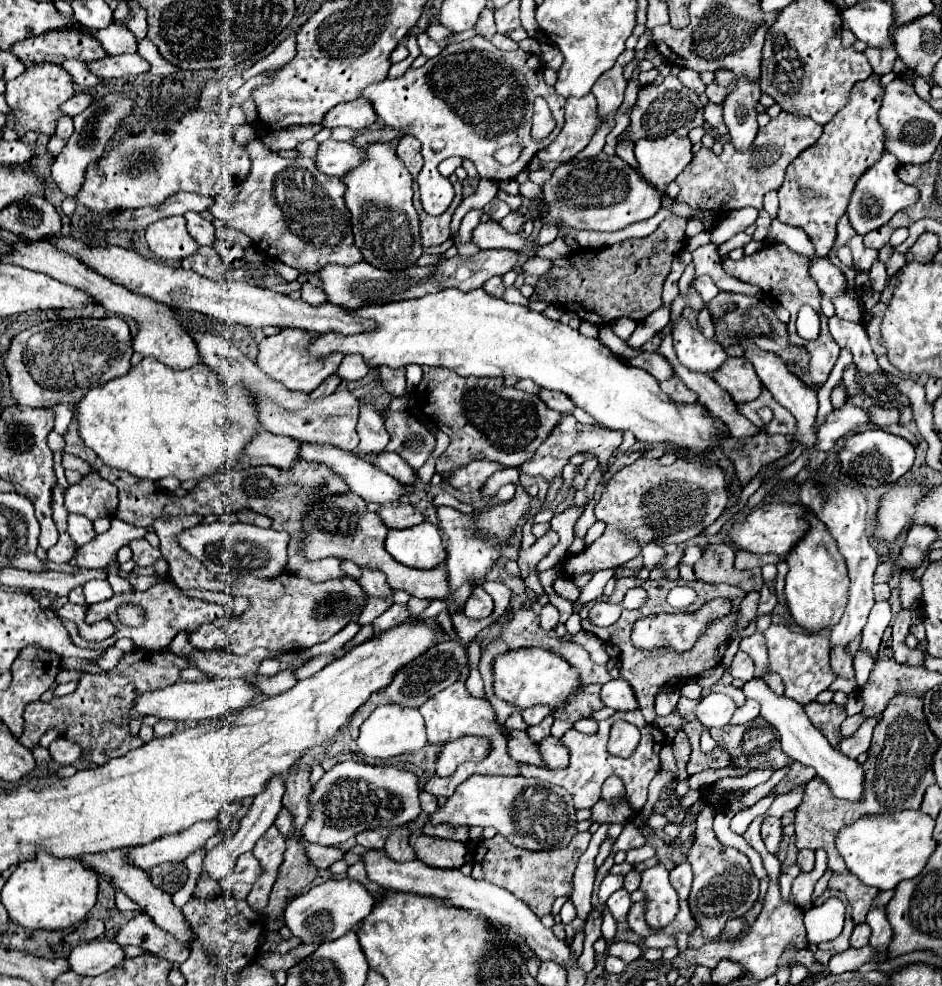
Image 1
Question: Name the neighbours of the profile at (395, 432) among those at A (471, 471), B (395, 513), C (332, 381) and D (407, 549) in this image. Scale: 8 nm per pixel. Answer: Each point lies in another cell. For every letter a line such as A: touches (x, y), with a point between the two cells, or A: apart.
A: apart
B: apart
C: apart
D: apart

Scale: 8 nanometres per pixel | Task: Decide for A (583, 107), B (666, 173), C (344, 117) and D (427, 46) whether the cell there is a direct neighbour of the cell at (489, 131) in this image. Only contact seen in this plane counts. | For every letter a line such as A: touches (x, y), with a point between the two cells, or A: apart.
A: touches (559, 132)
B: apart
C: touches (371, 105)
D: touches (436, 55)

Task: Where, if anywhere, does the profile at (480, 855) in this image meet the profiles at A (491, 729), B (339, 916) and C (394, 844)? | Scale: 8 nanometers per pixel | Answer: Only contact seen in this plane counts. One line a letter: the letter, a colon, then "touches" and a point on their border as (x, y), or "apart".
A: apart
B: apart
C: apart

